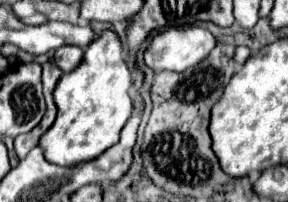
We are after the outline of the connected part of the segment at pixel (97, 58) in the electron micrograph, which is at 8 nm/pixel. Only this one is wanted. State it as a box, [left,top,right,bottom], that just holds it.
[38,32,132,168]

